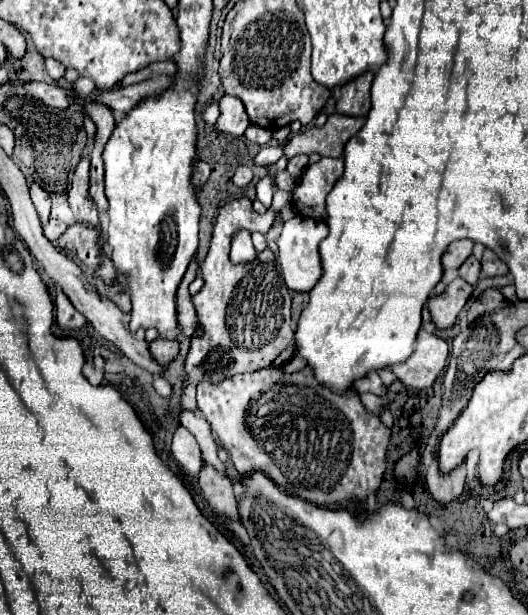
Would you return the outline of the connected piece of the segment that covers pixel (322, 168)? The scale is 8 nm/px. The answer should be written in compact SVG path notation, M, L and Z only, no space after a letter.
M322 158L302 172L292 190L292 206L298 214L326 220L326 196L334 188L336 180L344 174L342 158Z

